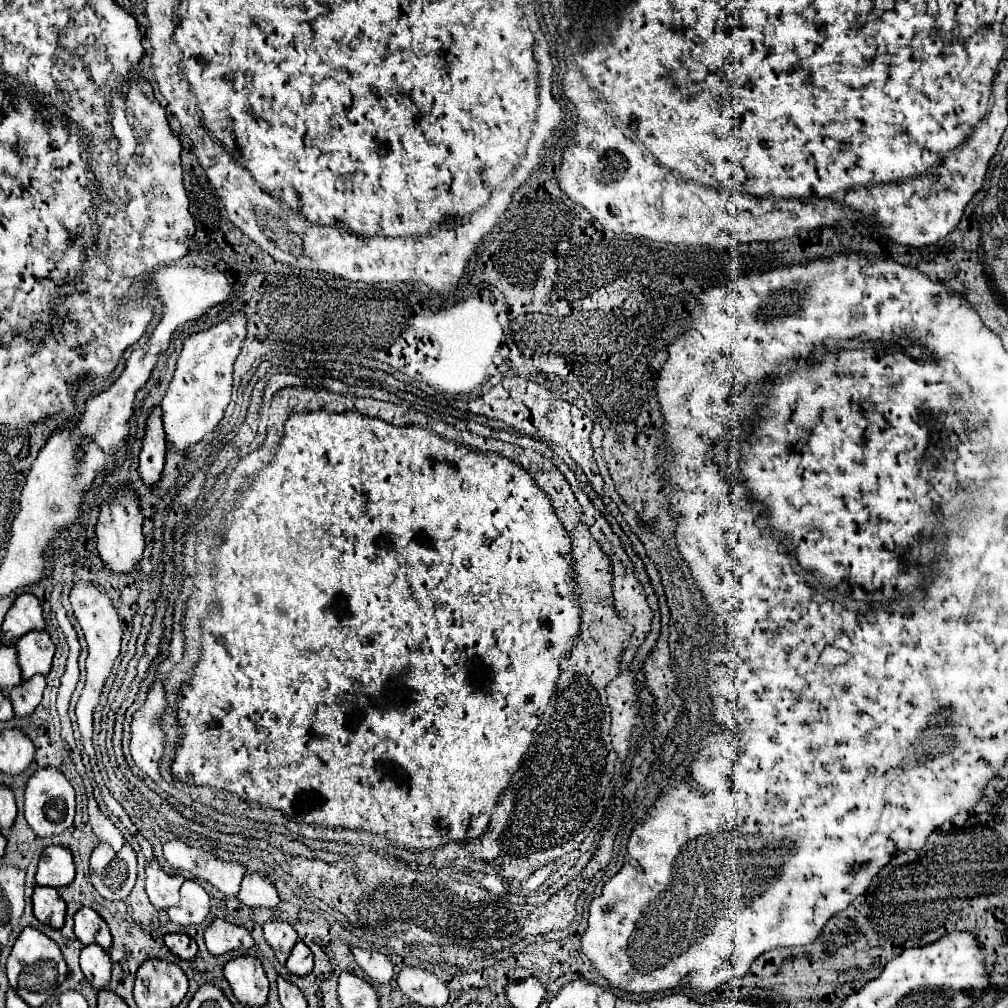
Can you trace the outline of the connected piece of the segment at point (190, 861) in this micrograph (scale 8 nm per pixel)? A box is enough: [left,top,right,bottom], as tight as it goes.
[166,841,248,897]

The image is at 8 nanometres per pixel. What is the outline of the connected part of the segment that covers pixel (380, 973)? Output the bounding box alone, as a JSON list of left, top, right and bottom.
[352,949,392,983]

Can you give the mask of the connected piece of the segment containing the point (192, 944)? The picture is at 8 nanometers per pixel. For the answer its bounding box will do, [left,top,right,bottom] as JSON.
[164,935,198,961]

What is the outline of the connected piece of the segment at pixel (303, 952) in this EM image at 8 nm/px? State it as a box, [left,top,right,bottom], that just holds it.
[286,941,314,977]

